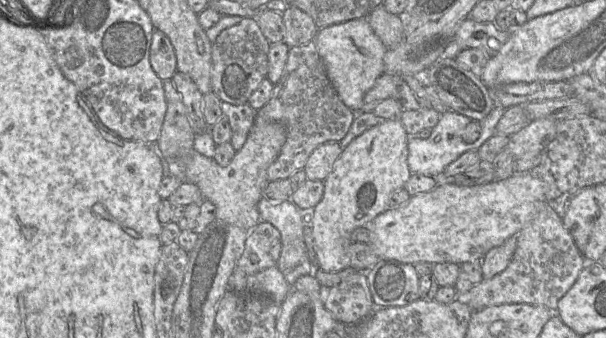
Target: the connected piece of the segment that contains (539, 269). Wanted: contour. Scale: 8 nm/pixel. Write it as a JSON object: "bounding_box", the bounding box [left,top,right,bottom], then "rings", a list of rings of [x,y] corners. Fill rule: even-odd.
{"bounding_box":[458,202,586,314],"rings":[[[543,202],[539,212],[518,233],[516,250],[507,268],[491,279],[483,279],[466,294],[458,294],[458,299],[462,299],[473,312],[502,304],[527,303],[545,306],[556,314],[559,300],[575,283],[586,263],[570,232],[563,225],[562,218],[548,202]]]}

